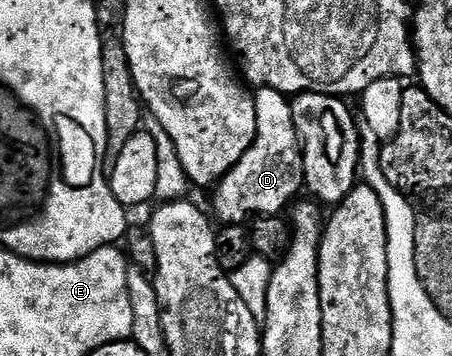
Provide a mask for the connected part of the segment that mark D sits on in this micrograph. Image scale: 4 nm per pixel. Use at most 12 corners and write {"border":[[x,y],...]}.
{"border":[[261,88],[256,141],[215,185],[221,225],[278,216],[304,183],[292,100]]}

